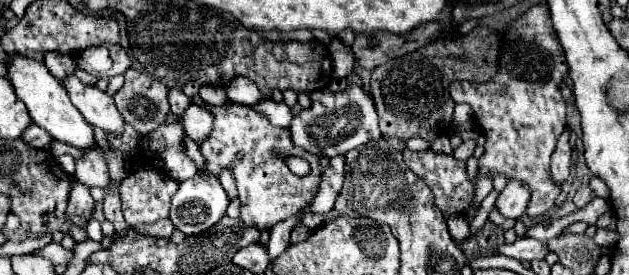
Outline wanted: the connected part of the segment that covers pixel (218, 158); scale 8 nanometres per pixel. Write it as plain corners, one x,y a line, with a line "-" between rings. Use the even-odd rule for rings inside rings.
194,97
194,103
208,107
216,119
212,135
200,145
200,151
206,157
206,171
218,175
222,167
232,167
238,185
238,197
242,203
240,217
246,225
254,225
260,231
268,229
280,219
300,213
312,201
318,189
322,167
318,165
318,157
292,145
288,129
270,125
264,115
256,113
246,105
236,105
228,101
226,107
212,107
204,103
200,97
-
236,153
244,155
242,161
236,159
-
276,153
286,153
286,155
296,155
306,159
310,163
310,173
304,177
294,175
286,167
286,163
280,157
276,157

